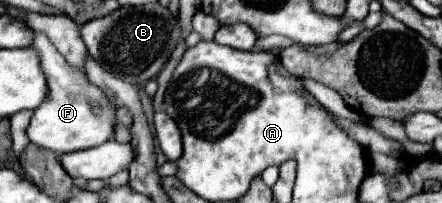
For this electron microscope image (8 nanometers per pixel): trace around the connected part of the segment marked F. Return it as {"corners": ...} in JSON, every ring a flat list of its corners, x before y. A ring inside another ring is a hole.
{"corners":[[36,32,36,42,32,46,36,50,40,50,40,54,42,54,42,70,48,80,50,98,34,110,32,122,28,126,30,142,34,142,42,148,48,148,52,152,66,154,66,152,94,148,94,146,100,146,100,144,112,140,114,128,116,128,116,106,106,98,106,94,96,84,92,84,84,76,82,70,76,70,74,66,70,66,56,52,52,42,48,42,48,38,44,38,44,34],[92,102,96,102,102,108,102,114,94,114]]}

